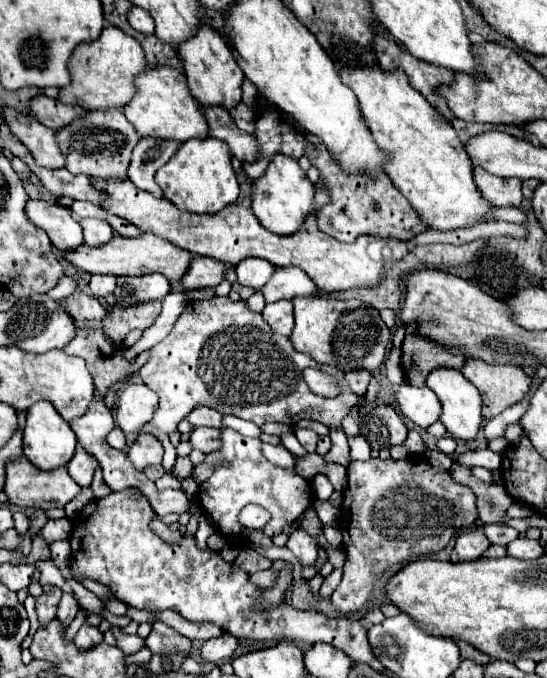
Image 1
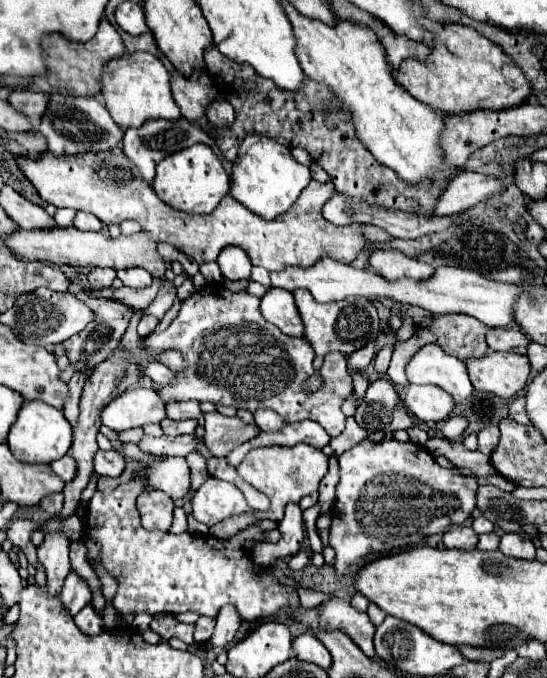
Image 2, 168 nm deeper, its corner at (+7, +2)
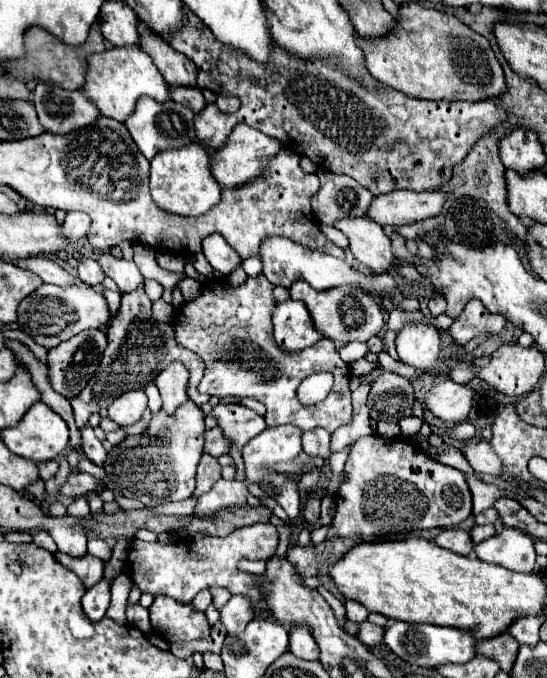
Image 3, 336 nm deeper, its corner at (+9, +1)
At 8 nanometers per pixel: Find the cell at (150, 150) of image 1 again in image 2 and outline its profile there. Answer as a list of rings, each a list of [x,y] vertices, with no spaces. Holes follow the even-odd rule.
[[[180,118],[176,122],[168,122],[168,120],[148,120],[144,126],[140,128],[128,128],[126,134],[124,134],[124,154],[126,158],[134,164],[134,168],[142,174],[144,182],[148,186],[152,186],[154,182],[154,168],[156,164],[166,158],[168,154],[174,154],[178,150],[184,150],[192,144],[198,144],[198,142],[204,142],[204,144],[212,144],[214,140],[210,140],[208,134],[204,134],[198,126],[190,124],[186,118]]]

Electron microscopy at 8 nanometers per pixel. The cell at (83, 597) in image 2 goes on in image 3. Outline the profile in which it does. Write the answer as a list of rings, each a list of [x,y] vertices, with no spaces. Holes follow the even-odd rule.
[[[56,553],[56,559],[68,567],[72,573],[76,573],[80,577],[80,581],[84,583],[86,589],[90,589],[96,581],[102,579],[102,571],[104,571],[104,561],[98,559],[98,557],[92,557],[90,553],[86,553],[84,557],[80,559],[72,559],[70,555],[64,555],[64,553]]]

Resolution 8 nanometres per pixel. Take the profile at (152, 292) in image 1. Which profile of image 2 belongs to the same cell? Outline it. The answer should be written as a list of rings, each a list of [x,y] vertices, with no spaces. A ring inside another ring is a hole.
[[[128,268],[128,270],[118,270],[118,278],[124,282],[124,286],[128,288],[146,288],[152,284],[152,276],[150,272],[146,272],[144,268]]]

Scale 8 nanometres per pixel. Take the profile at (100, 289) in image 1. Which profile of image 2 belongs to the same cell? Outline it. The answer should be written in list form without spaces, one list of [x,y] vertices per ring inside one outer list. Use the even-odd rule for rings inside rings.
[[[92,268],[88,274],[88,286],[90,290],[102,290],[112,284],[116,278],[116,272],[112,268]]]

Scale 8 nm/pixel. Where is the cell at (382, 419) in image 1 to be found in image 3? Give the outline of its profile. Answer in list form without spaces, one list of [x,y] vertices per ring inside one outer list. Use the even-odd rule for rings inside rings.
[[[384,371],[370,389],[368,409],[370,417],[378,421],[400,421],[402,417],[412,415],[414,389],[412,383],[398,373]]]

